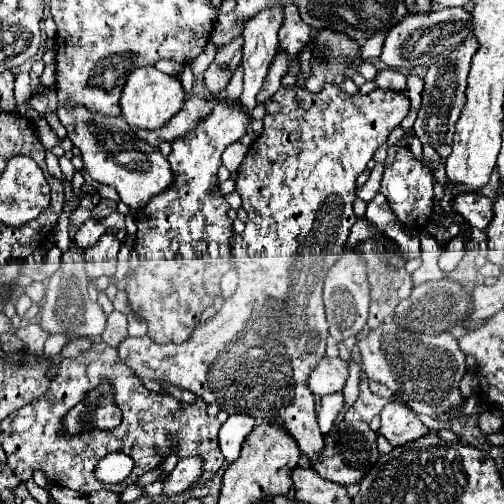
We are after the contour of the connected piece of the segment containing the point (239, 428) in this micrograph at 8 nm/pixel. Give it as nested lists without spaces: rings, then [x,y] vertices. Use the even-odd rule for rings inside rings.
[[[234,414],[222,424],[220,434],[218,434],[218,442],[220,442],[222,454],[228,462],[234,462],[240,456],[242,444],[250,436],[254,424],[256,422],[244,414]]]

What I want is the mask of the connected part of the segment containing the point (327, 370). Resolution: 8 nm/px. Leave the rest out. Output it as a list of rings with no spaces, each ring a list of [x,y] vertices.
[[[322,358],[318,368],[308,378],[308,388],[314,396],[342,392],[348,380],[348,362],[340,358]]]

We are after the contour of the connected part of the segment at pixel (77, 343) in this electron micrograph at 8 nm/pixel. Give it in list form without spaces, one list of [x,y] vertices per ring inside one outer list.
[[[82,338],[67,343],[61,351],[63,358],[76,358],[82,352],[87,351],[92,342],[88,338]]]

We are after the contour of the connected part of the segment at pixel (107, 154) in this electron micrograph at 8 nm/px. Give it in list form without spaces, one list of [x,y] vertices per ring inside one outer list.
[[[58,104],[58,118],[68,130],[68,138],[80,148],[86,172],[92,180],[116,188],[120,200],[130,206],[130,212],[138,212],[144,204],[148,204],[148,200],[152,200],[152,196],[158,196],[164,188],[168,188],[168,184],[172,184],[172,168],[168,160],[158,148],[140,140],[122,114],[112,118],[90,114],[86,108],[68,108],[68,104]]]

